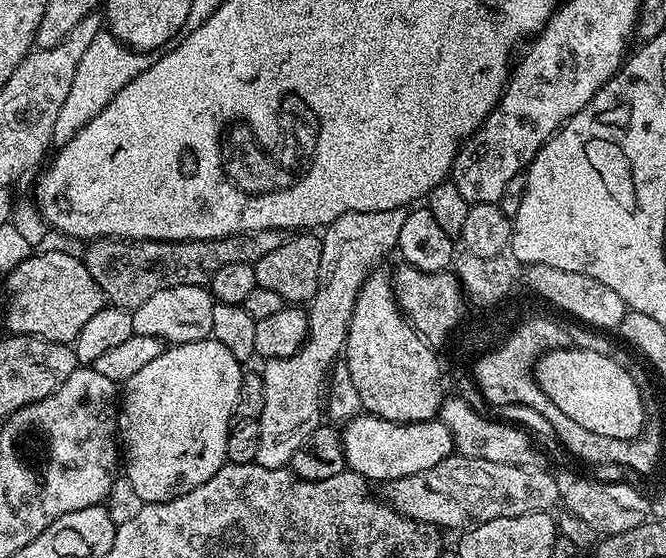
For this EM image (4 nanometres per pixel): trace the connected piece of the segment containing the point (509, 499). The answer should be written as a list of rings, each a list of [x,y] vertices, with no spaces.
[[[453,454],[438,462],[438,466],[430,466],[430,470],[387,481],[383,485],[382,496],[395,512],[402,513],[411,520],[435,524],[441,530],[463,530],[478,526],[482,522],[494,522],[494,518],[518,518],[518,514],[534,514],[555,509],[555,504],[559,505],[562,500],[561,481],[556,481],[548,472],[536,471],[535,467],[506,466],[502,462],[486,462],[482,458]]]

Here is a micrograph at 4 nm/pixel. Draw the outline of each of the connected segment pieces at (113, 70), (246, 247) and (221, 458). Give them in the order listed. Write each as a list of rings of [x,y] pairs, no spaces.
[[[100,31],[92,39],[90,47],[82,53],[82,59],[78,61],[78,70],[74,74],[74,83],[70,85],[70,94],[66,102],[62,102],[58,122],[54,122],[53,145],[59,146],[70,142],[70,138],[74,138],[76,131],[86,126],[86,122],[90,122],[94,114],[106,110],[110,98],[114,98],[118,90],[126,86],[126,82],[134,82],[138,74],[150,70],[150,66],[154,66],[156,57],[156,52],[138,52],[134,48],[126,48],[124,43],[111,32]]]
[[[287,228],[249,232],[227,236],[221,240],[93,240],[82,252],[90,278],[98,282],[105,301],[117,308],[134,309],[142,306],[146,298],[166,290],[170,286],[207,285],[222,270],[233,262],[256,265],[258,258],[270,254],[290,238]]]
[[[209,338],[165,347],[164,352],[158,354],[158,358],[154,358],[154,362],[149,362],[143,370],[138,370],[138,374],[134,374],[134,378],[123,381],[122,395],[118,400],[118,440],[122,445],[122,472],[130,482],[130,486],[134,486],[138,498],[142,498],[145,504],[161,504],[178,498],[182,494],[210,482],[210,478],[214,478],[214,474],[218,474],[220,467],[226,463],[226,438],[234,420],[244,374],[245,369],[242,367],[241,361],[236,360],[234,354],[230,354],[230,350],[226,350],[226,346],[222,346],[222,342]]]

